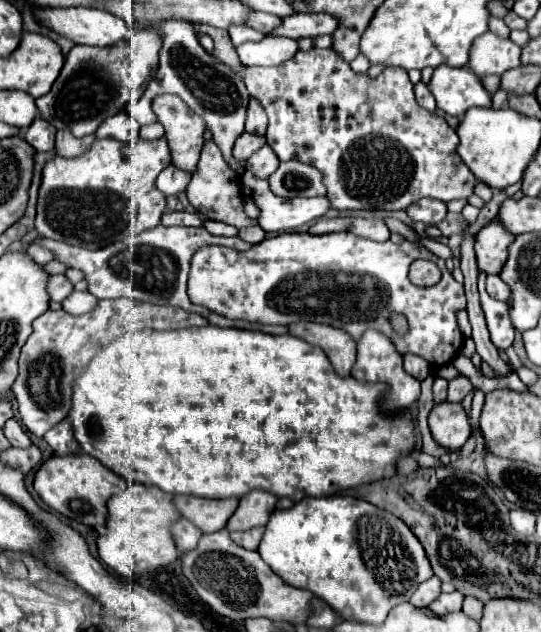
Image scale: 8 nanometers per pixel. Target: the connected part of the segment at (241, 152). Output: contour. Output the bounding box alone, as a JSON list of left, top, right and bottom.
[234,133,266,159]

